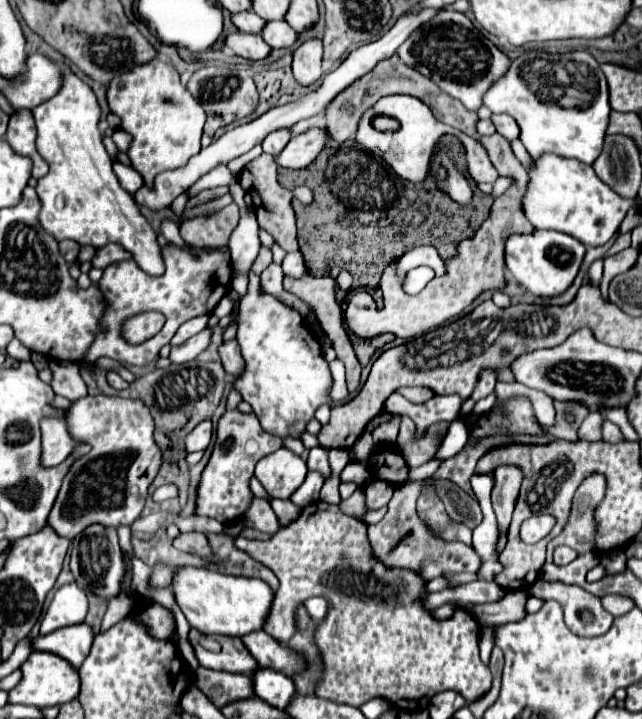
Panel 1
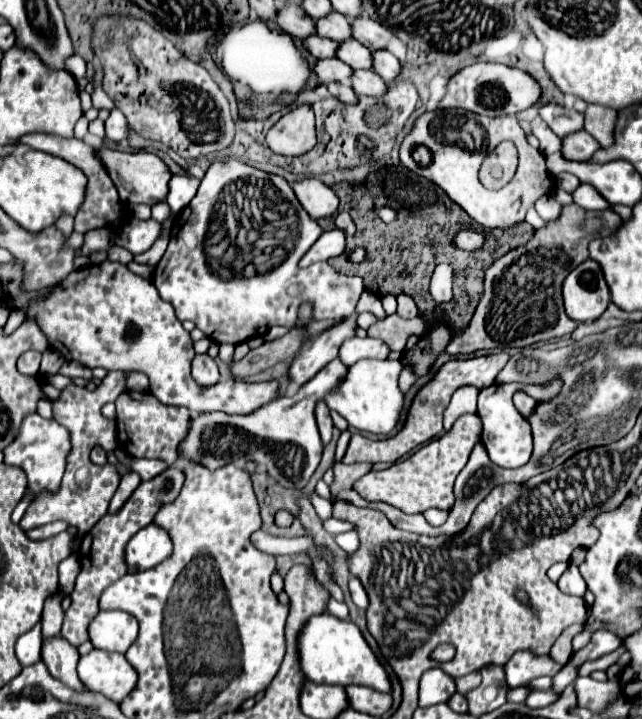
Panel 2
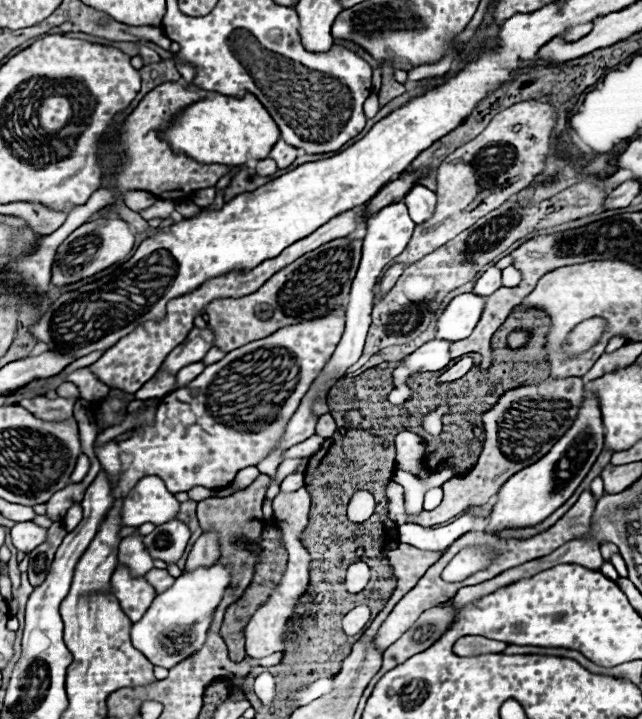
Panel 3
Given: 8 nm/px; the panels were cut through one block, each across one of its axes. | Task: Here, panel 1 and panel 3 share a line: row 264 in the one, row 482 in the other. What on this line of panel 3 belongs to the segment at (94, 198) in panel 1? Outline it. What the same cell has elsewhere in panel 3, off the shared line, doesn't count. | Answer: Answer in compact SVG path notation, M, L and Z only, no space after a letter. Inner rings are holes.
M144 476L136 488L126 496L122 520L124 526L142 526L152 522L154 526L166 524L178 516L180 502L172 492L166 490L164 482L158 476Z

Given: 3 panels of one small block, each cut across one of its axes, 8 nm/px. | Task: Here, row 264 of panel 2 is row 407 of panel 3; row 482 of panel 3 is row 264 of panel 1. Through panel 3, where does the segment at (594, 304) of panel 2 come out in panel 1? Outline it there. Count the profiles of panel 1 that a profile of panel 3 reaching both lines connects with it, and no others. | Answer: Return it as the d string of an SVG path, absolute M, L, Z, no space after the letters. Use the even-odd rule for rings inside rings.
M534 230L530 234L512 234L506 240L506 270L532 294L548 298L562 294L578 274L584 258L584 246L568 234L554 230Z

